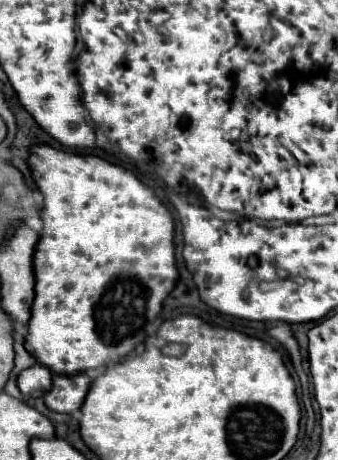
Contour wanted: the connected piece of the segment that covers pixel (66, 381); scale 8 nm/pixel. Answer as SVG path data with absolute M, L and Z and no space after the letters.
M87 373L75 375L53 375L53 387L45 393L45 403L49 409L59 413L73 413L81 409L83 399L89 391L91 379Z

